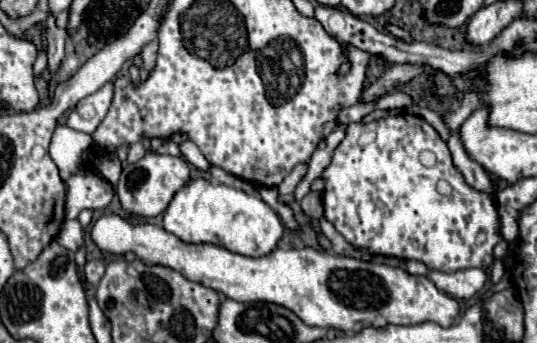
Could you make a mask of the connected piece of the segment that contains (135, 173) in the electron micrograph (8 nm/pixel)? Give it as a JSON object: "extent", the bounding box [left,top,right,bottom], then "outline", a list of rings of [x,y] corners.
{"extent":[116,154,190,216],"outline":[[[146,154],[136,164],[124,164],[120,184],[116,188],[116,194],[124,206],[124,210],[138,214],[138,216],[158,216],[162,214],[168,204],[172,202],[174,194],[184,188],[190,182],[190,168],[180,156],[168,156],[168,154]]]}

